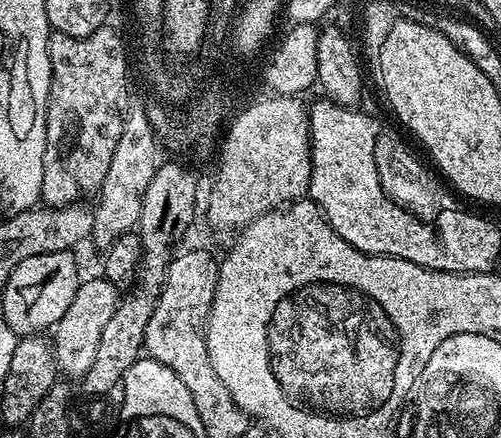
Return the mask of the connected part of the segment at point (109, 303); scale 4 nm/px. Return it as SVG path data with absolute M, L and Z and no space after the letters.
M97 275L81 280L78 291L74 295L74 303L62 315L62 319L54 327L50 340L54 346L56 368L65 378L83 378L84 373L90 370L94 355L97 354L98 341L102 336L102 329L109 322L118 302L118 289L111 281Z

